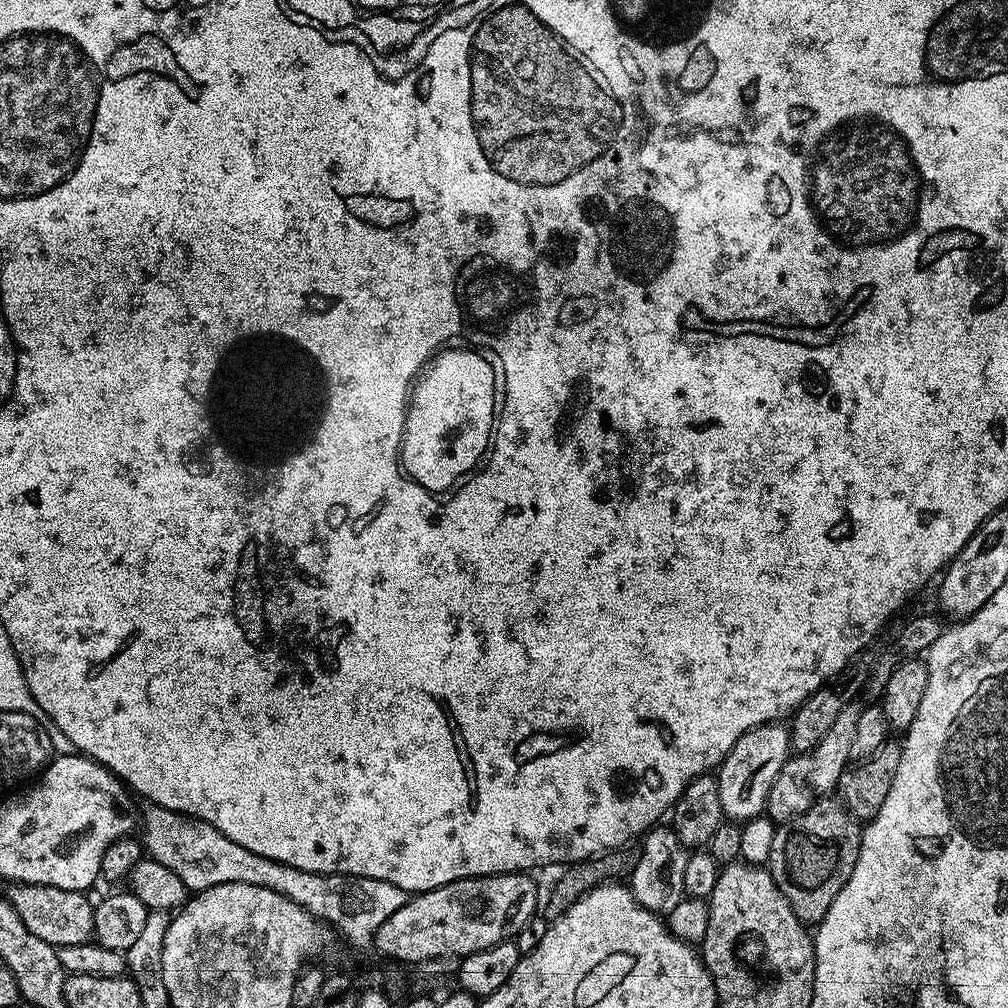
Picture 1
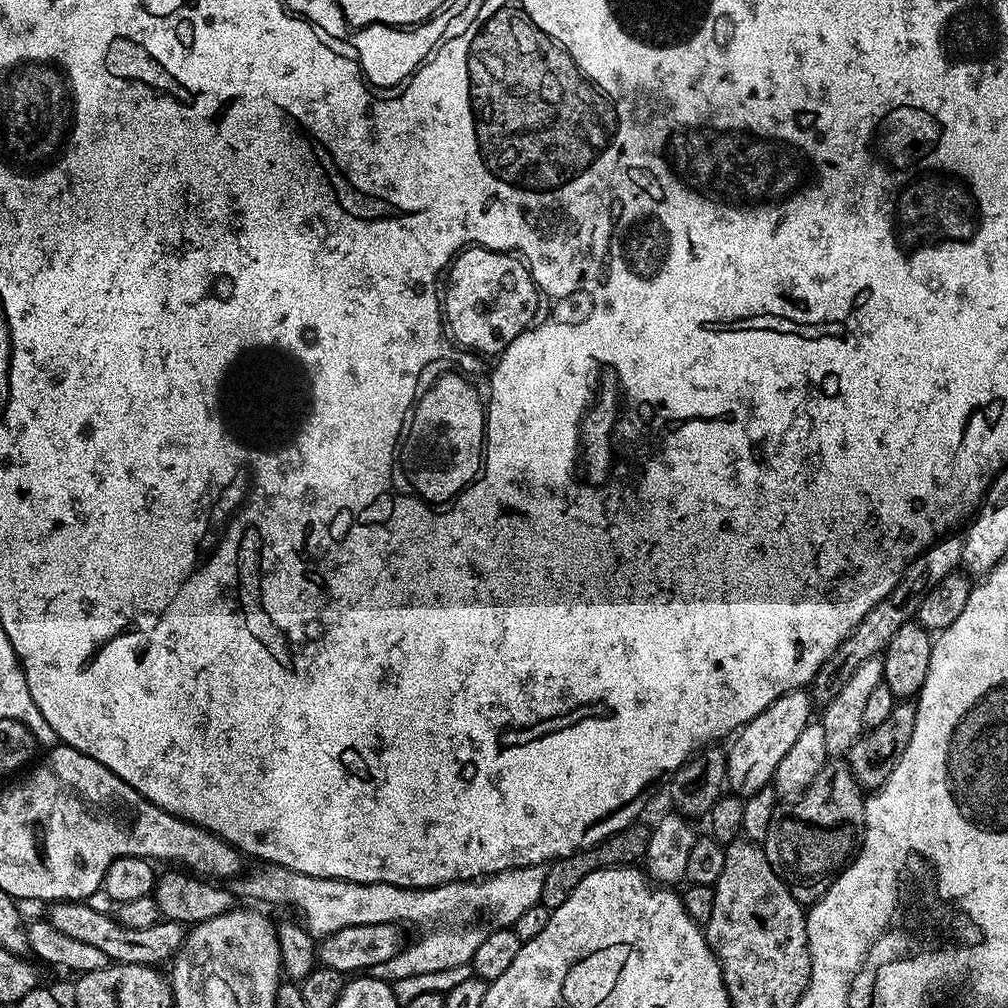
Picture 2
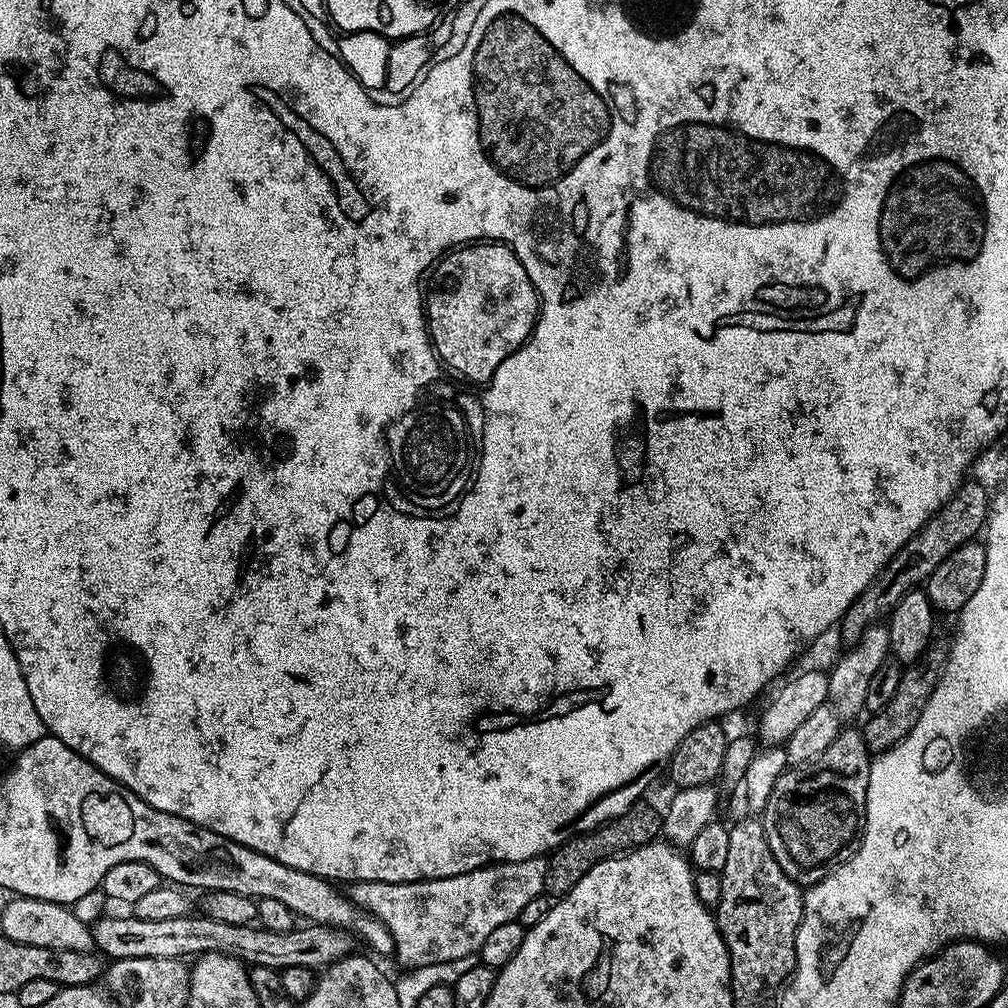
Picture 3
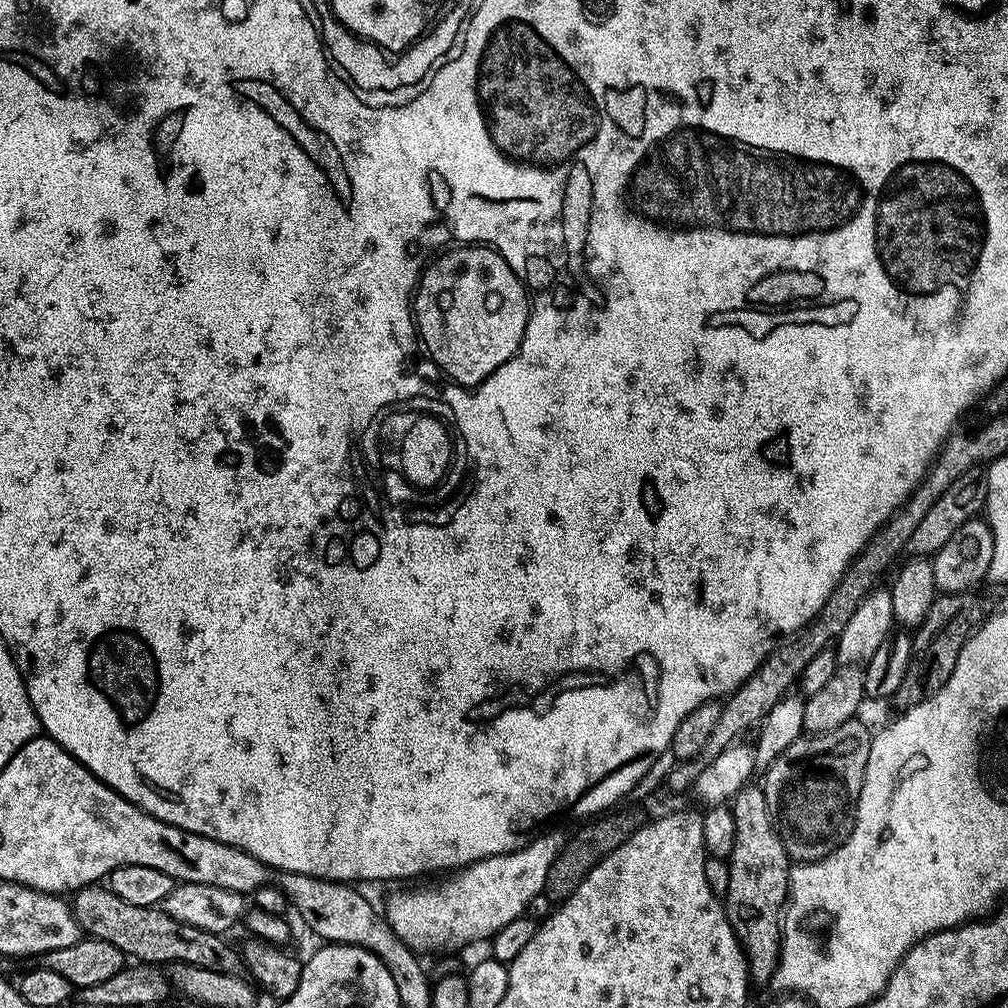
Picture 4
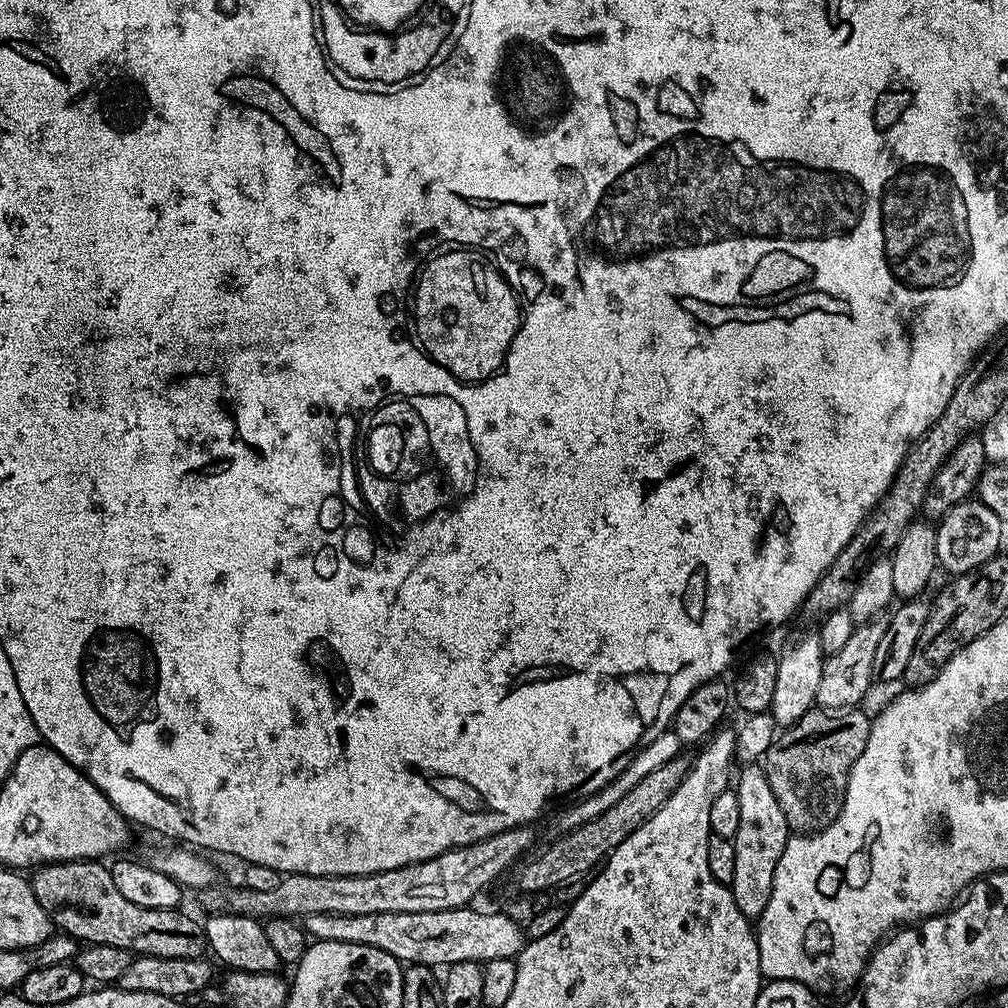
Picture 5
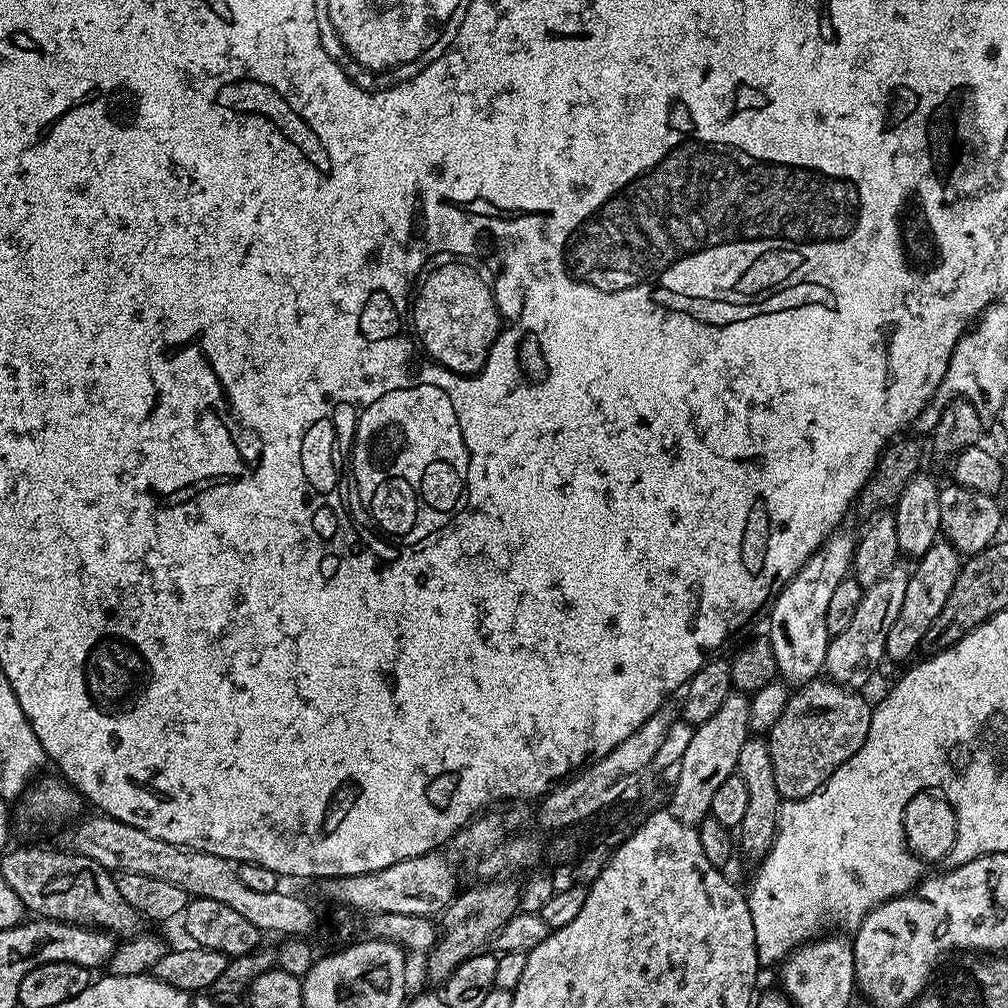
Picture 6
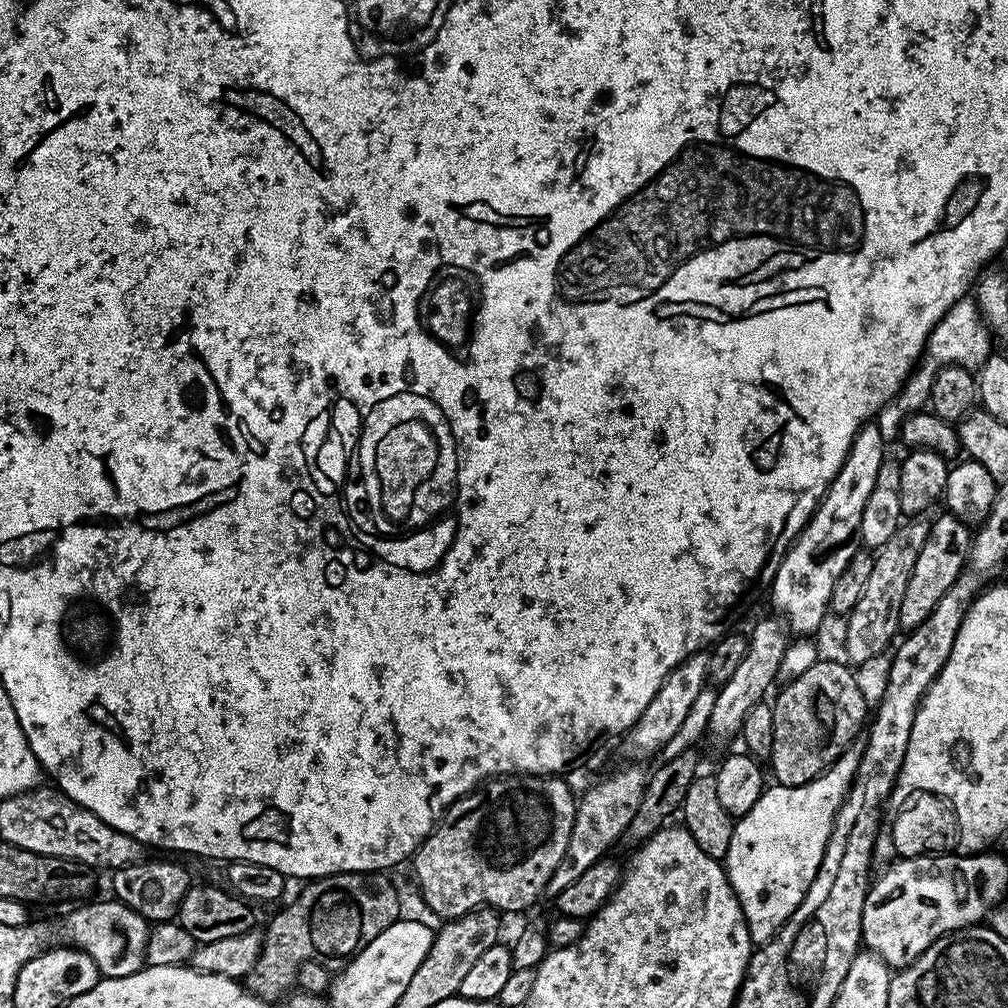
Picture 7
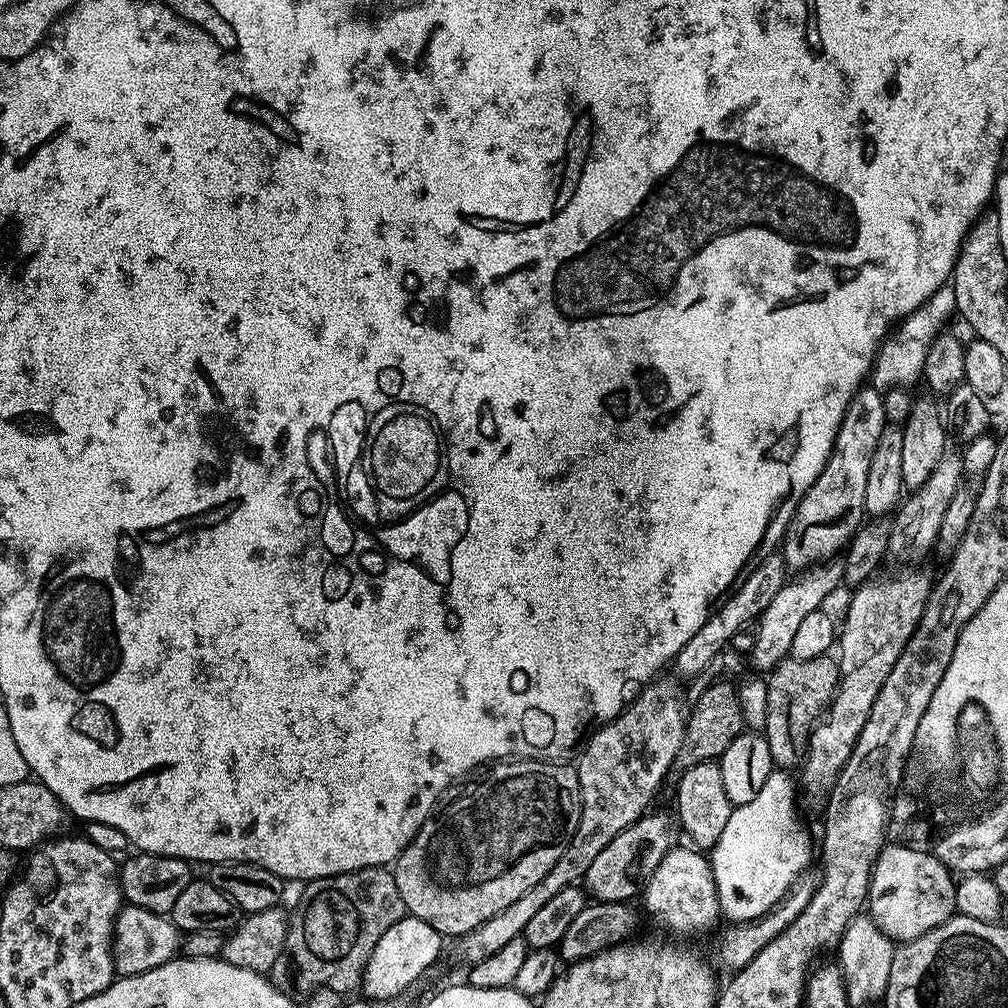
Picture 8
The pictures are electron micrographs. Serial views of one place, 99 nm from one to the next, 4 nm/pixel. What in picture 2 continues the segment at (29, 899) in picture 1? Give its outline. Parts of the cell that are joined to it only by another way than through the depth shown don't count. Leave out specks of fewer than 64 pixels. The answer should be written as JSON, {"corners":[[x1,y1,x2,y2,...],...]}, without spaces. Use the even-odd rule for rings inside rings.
{"corners":[[62,900,51,905,52,908,46,913,49,924,54,926,54,930,62,930,62,934,69,935,70,938,78,938,78,942,87,942,90,946,95,946,97,950,102,950,109,961,117,964,151,964,153,966,167,965,176,955,176,951,184,945,186,935,185,925,173,920,161,919,154,926,146,926,146,930,134,930,130,926,122,926,119,919,107,916,104,912,99,912,96,908,91,908,91,903,79,900]]}

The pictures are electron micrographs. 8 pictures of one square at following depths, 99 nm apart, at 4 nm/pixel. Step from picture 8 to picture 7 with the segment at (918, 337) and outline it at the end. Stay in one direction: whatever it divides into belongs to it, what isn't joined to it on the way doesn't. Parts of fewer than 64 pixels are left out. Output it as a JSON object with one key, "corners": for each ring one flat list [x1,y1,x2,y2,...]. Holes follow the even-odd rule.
{"corners":[[975,299,959,300,933,328,920,363,912,369,912,375,904,383,904,387,896,393,895,400,877,413,876,425,885,442,892,442,892,439,895,441,900,435,901,424,912,415,914,411,912,396,916,400,922,399,923,396,925,399,931,393,933,378,945,364,960,364,969,370,979,369,988,361,989,356,993,355,992,338,993,333,981,316]]}

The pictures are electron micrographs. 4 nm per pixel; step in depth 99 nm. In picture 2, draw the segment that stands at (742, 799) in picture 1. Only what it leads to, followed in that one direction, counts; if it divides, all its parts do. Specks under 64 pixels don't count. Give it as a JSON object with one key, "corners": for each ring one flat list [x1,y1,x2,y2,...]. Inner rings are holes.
{"corners":[[807,691,788,692,770,706,766,706,766,710,758,714,758,718,754,718,735,733,731,741,732,748,727,749,726,781,727,787,735,795,747,798,772,784,772,776,776,773,778,762,782,762,786,750,794,746,794,738,798,738,798,734,802,734,804,727,813,719,812,708,814,709,814,701]]}

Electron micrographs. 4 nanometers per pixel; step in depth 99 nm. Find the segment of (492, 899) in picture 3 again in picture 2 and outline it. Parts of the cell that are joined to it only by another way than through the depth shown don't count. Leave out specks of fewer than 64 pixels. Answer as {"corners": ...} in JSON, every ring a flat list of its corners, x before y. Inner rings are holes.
{"corners":[[265,863,263,866,256,866,252,873,241,875,239,878,231,881,230,887,237,897,245,896,245,901,256,902,252,900,265,900,268,904,289,904,292,908,297,908,298,911,304,912,302,917,302,923,313,937,323,938,334,934,338,930,342,930,346,926,366,926,367,924,394,924,397,926,405,926,404,924,417,924,420,928,432,928,429,932,424,932,412,945,401,947,398,953,398,965,400,964,400,972,404,976,436,976,439,972,452,972,455,968,471,965,474,958,474,950,478,950,478,946,485,938,485,929,480,929,478,925,472,924,479,918,483,912,496,912,496,924,500,926,512,926,515,925,518,918,522,918,522,914,526,914,526,910,530,910,530,906,540,903,542,898,542,886,546,882,546,874,548,873,547,867,542,864,535,864,534,866,526,866,525,868,511,868,505,872,498,872,495,874,489,874,478,880,455,880,453,884,440,884,437,888,403,888,402,886,394,886,393,884,363,884,362,882,350,882,349,880,336,880,335,878,318,878,317,876,311,876,310,874,302,874,301,872,295,872,289,868,283,868,277,864]]}

